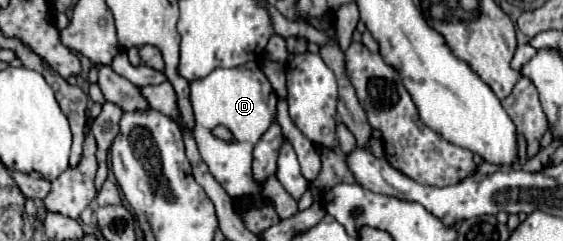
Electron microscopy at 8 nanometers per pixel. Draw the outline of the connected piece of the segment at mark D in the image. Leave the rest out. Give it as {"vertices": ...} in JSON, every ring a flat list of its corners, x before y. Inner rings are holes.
{"vertices":[[250,61,234,69,214,69,208,77,190,83,190,103,196,119,192,135,214,179,234,201,240,201,244,197,258,197,260,189,256,189,258,185,252,179,252,149,274,123,278,105,278,95,274,93,260,65],[216,125,228,127,232,133,232,141,214,137,212,129]]}

